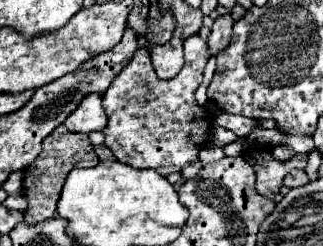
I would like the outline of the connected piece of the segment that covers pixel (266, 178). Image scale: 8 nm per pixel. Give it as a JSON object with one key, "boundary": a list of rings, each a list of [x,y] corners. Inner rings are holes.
{"boundary":[[[247,150],[245,160],[255,168],[257,174],[255,190],[265,198],[273,198],[279,192],[285,174],[289,174],[293,168],[307,166],[307,154],[295,154],[289,162],[281,162],[273,158],[271,150]]]}

